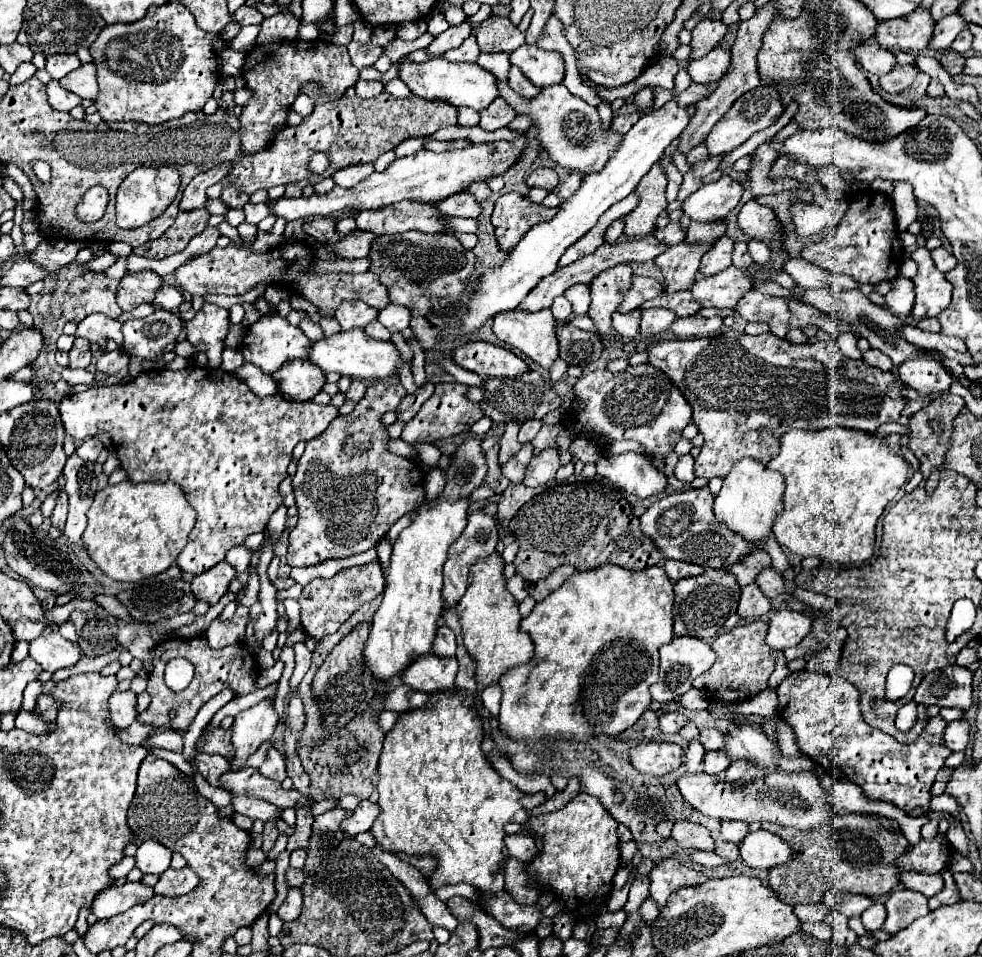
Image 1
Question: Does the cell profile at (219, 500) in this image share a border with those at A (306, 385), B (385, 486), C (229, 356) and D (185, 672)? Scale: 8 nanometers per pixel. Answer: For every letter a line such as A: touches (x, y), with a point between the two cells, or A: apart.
A: touches (292, 399)
B: touches (324, 429)
C: touches (226, 370)
D: apart

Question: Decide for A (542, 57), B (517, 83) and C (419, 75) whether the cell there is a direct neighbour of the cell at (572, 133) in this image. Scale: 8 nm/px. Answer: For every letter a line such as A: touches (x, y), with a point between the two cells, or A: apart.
A: touches (551, 84)
B: touches (520, 94)
C: touches (499, 88)

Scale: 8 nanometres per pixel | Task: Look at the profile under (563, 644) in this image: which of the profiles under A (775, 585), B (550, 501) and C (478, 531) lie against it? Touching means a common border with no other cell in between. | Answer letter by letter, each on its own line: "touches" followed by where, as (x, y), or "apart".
A: apart
B: touches (619, 566)
C: apart

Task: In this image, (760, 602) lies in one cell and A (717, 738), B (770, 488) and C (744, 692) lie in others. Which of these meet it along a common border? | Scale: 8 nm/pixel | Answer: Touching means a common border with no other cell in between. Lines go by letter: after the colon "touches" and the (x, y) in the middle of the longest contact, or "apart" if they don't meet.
A: apart
B: apart
C: touches (752, 618)

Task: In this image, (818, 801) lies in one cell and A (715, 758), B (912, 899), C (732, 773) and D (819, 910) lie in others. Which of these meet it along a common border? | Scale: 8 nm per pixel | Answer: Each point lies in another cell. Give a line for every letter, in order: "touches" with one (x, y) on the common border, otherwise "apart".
A: touches (710, 774)
B: apart
C: touches (742, 780)
D: apart

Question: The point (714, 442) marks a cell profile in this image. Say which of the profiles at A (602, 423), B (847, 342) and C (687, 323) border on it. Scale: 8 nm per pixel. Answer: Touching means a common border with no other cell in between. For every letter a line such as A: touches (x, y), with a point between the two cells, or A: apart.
A: touches (675, 385)
B: touches (844, 354)
C: touches (699, 337)

